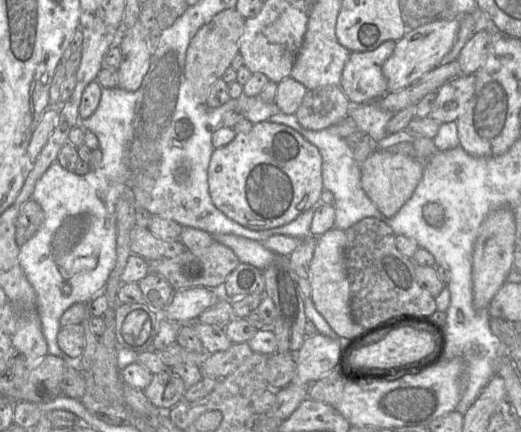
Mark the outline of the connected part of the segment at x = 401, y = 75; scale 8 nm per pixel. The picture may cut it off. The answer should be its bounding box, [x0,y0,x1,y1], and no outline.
[382,18,459,92]

